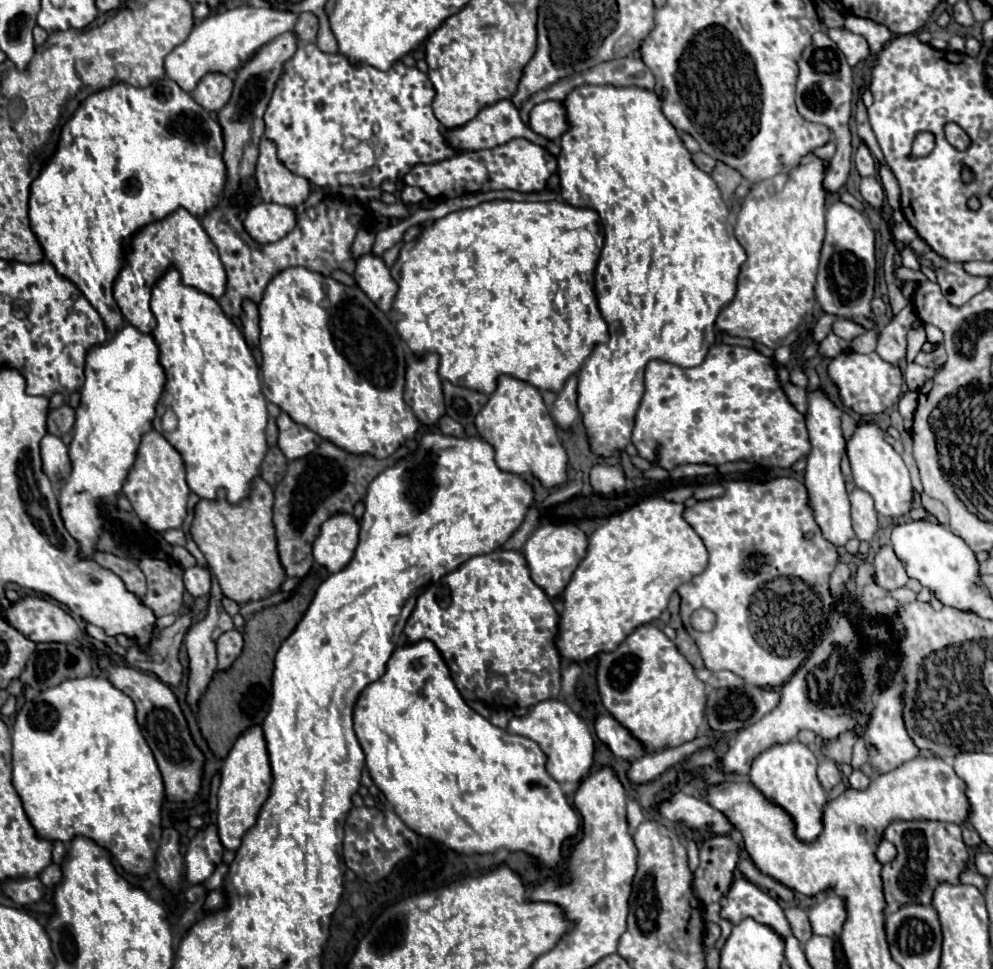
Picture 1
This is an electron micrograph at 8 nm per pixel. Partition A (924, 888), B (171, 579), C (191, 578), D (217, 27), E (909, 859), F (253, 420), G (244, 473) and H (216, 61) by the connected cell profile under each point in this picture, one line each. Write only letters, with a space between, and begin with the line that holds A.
A E
B
C
D H
F G

